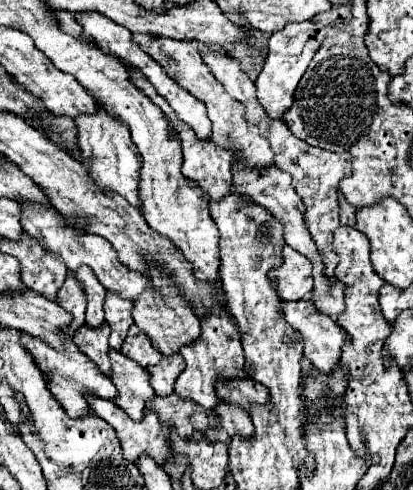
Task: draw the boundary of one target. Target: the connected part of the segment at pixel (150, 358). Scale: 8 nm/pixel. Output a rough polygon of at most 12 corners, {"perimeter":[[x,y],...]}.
{"perimeter":[[136,325],[120,351],[140,367],[156,365],[162,353]]}

